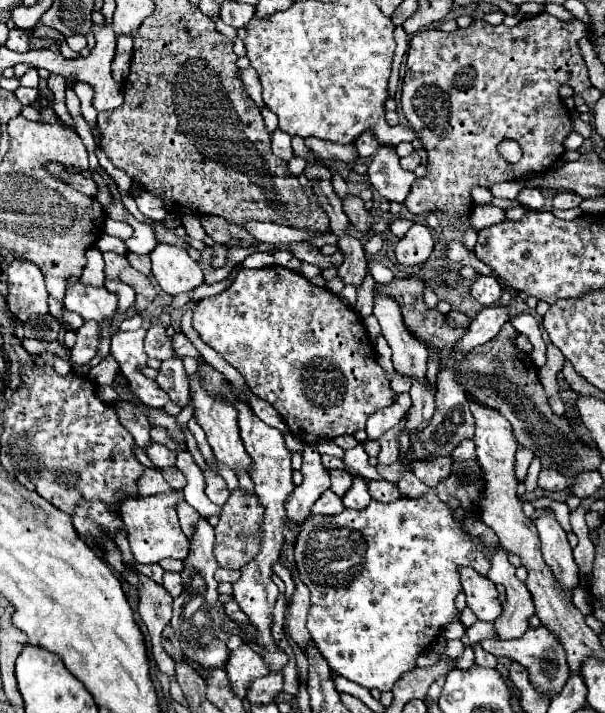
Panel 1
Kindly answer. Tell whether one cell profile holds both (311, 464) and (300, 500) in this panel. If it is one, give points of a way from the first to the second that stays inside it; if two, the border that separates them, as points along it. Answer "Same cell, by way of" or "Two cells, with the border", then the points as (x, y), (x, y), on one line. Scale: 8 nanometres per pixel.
Same cell, by way of (312, 482)

